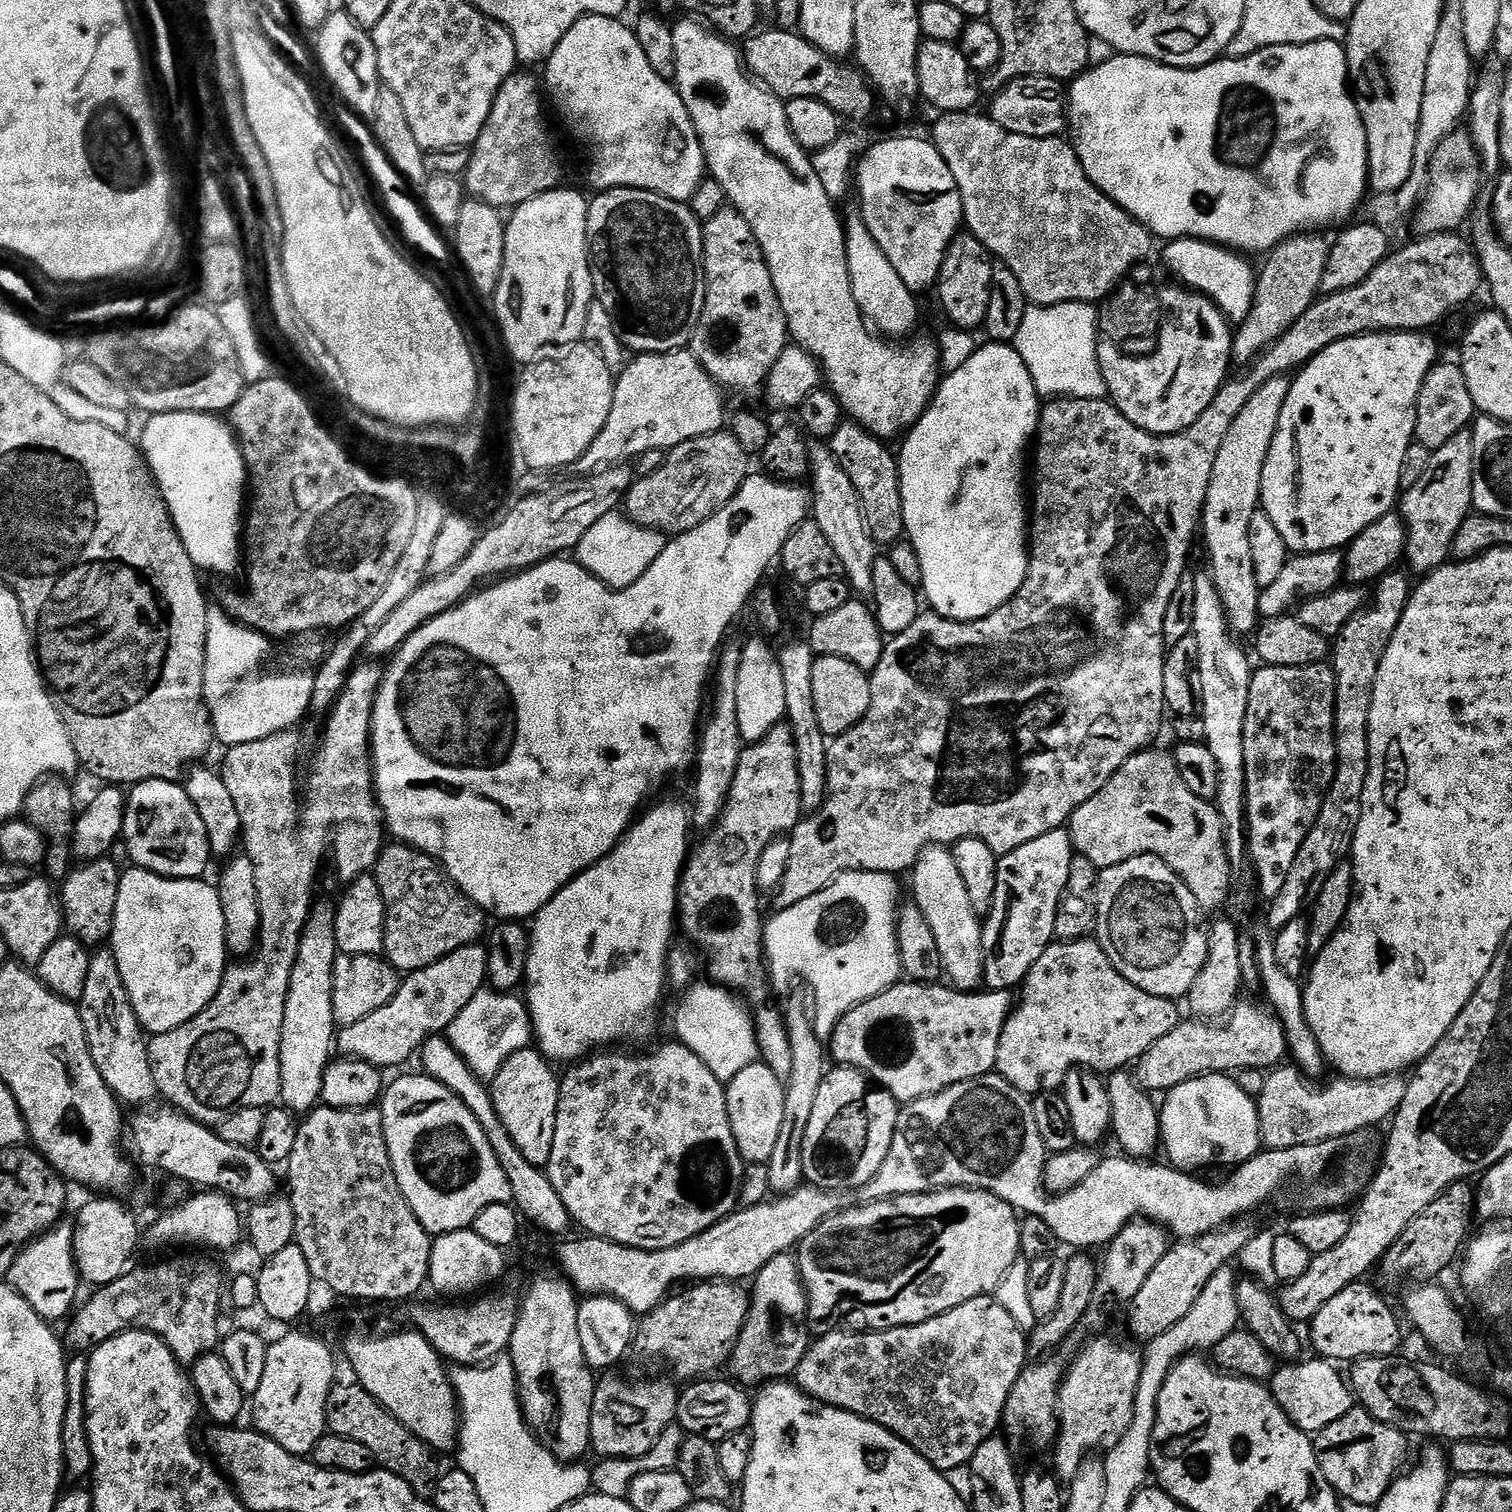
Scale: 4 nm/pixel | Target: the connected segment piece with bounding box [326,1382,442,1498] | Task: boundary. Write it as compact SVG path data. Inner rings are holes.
M355 1382L337 1383L326 1398L326 1414L326 1428L331 1435L362 1442L383 1471L398 1474L398 1478L410 1482L419 1496L435 1497L436 1483L442 1475L442 1467L436 1461L437 1453L410 1430L406 1430L406 1426L391 1416L364 1387Z

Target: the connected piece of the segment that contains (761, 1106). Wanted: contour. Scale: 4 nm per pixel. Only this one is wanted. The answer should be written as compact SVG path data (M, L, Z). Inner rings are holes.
M757 1062L738 1070L734 1078L726 1084L726 1106L730 1114L730 1126L738 1142L738 1150L748 1164L767 1164L774 1146L778 1143L778 1134L782 1131L782 1114L786 1111L785 1081L770 1070L770 1066Z

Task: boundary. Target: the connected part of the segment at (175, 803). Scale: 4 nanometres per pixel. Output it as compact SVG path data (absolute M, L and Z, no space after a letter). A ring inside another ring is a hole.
M147 780L135 785L128 792L128 808L124 811L123 843L128 845L128 858L135 867L147 868L160 876L171 876L174 880L195 880L203 877L210 861L210 849L206 838L206 826L194 810L187 791L179 783L170 780Z

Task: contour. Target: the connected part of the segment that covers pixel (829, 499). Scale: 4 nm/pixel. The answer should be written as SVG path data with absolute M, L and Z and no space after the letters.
M816 442L810 448L810 512L816 525L826 534L834 554L838 554L843 579L852 587L853 593L871 593L874 586L874 562L878 558L878 545L868 534L864 525L864 511L860 509L858 490L850 482L850 474L842 470L831 447Z

